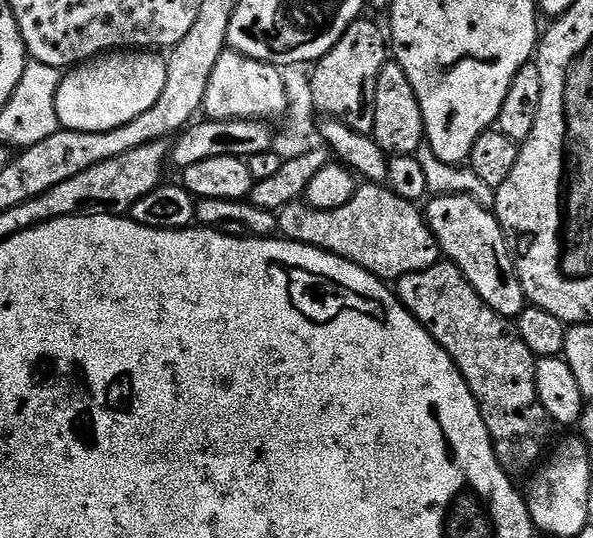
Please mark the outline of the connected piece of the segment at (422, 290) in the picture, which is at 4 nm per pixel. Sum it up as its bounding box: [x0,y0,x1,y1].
[396,260,552,476]

